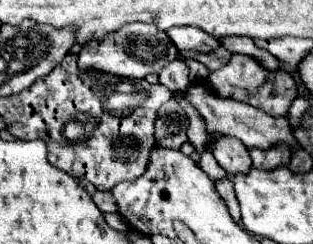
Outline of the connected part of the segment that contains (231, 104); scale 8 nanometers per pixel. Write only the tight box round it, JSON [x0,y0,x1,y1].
[187,84,297,150]

